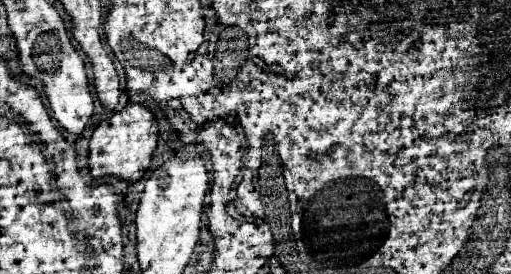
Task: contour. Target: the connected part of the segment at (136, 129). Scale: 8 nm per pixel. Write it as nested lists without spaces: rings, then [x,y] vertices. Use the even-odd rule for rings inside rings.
[[[128,104],[122,112],[116,112],[108,120],[104,120],[90,138],[88,168],[92,178],[114,176],[130,184],[142,180],[146,170],[150,168],[156,140],[158,140],[158,122],[154,120],[152,112],[142,104]]]

